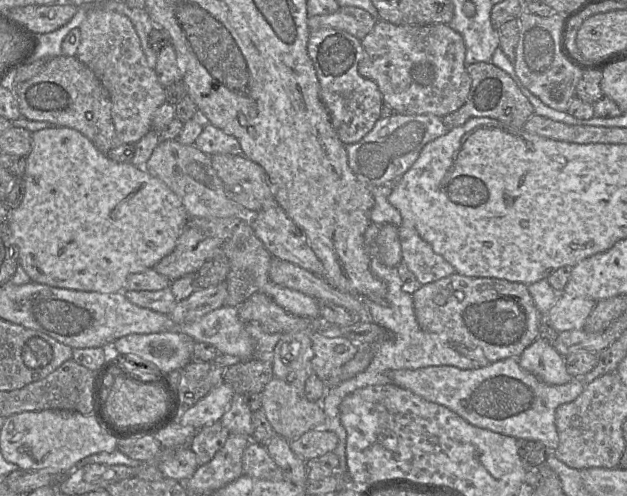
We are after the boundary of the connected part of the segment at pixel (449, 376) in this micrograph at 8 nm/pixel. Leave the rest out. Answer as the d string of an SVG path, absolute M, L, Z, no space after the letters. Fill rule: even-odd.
M516 358L470 370L454 366L431 366L416 370L393 370L388 375L392 384L429 402L447 407L473 426L519 441L538 441L550 451L554 451L559 444L555 426L556 409L575 400L585 388L581 378L573 378L563 385L548 385L521 368Z

